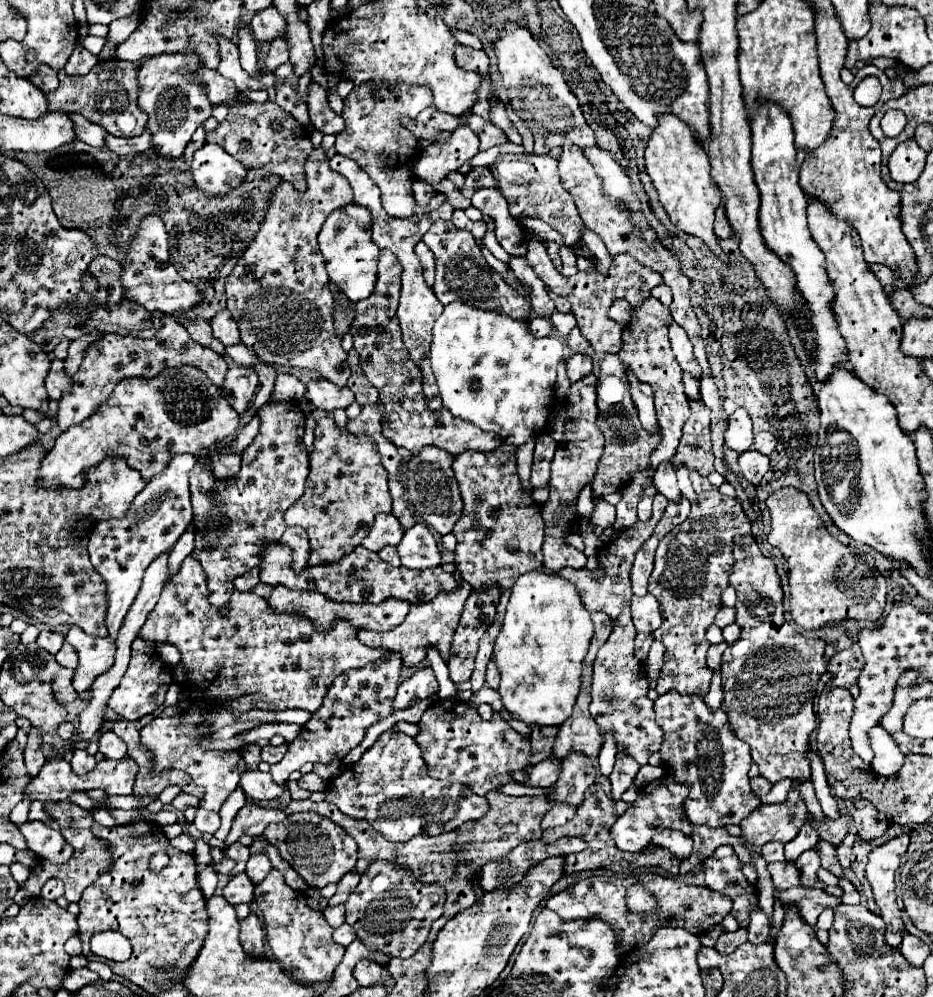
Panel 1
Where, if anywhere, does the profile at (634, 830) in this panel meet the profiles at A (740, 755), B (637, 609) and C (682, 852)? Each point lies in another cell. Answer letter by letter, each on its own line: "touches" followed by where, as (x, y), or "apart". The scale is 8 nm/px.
A: touches (686, 797)
B: apart
C: touches (667, 829)

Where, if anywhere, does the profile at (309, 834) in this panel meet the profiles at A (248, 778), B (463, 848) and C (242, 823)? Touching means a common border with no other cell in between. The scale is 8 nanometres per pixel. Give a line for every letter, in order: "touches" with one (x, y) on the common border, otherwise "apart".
A: apart
B: touches (337, 825)
C: touches (273, 824)

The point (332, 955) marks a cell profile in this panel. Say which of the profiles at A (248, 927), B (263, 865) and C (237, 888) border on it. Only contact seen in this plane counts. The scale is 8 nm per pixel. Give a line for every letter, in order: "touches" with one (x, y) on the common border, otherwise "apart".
A: touches (262, 921)
B: touches (264, 877)
C: touches (253, 895)

